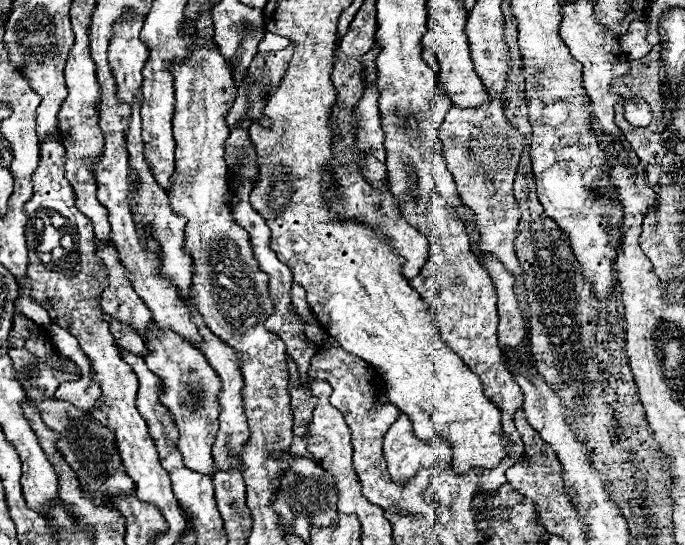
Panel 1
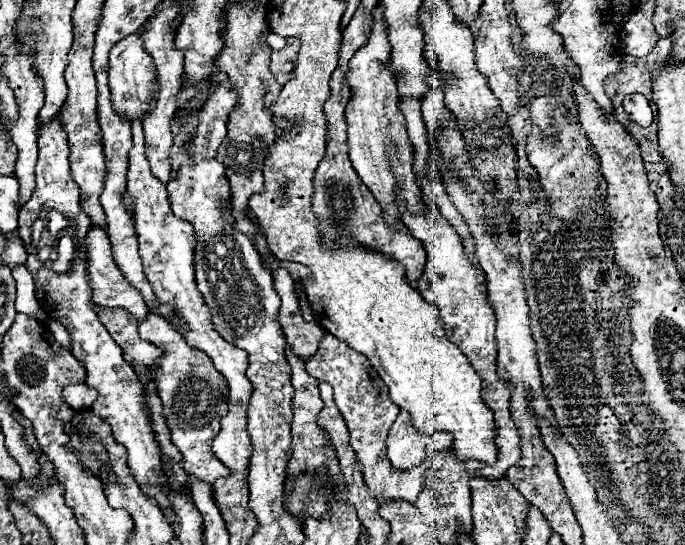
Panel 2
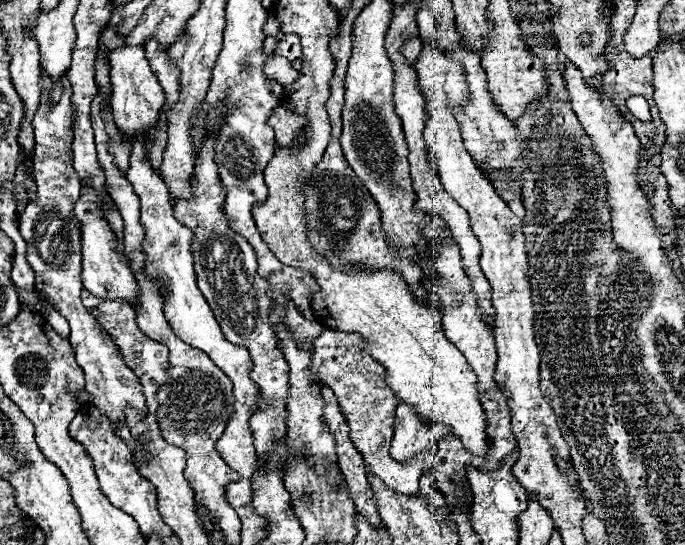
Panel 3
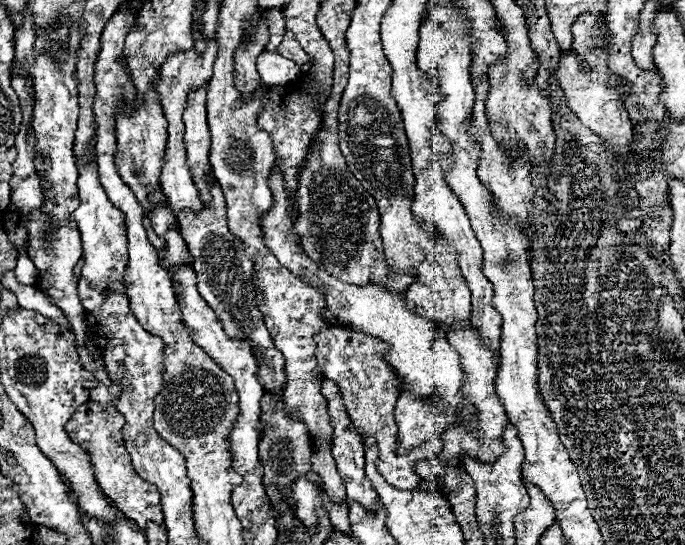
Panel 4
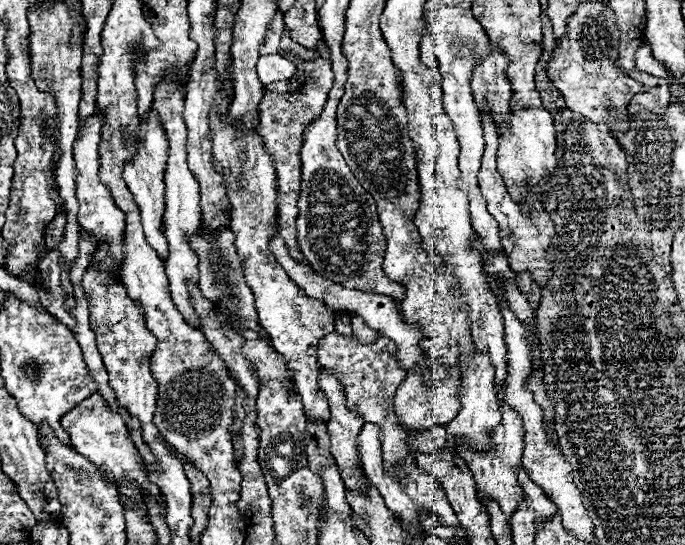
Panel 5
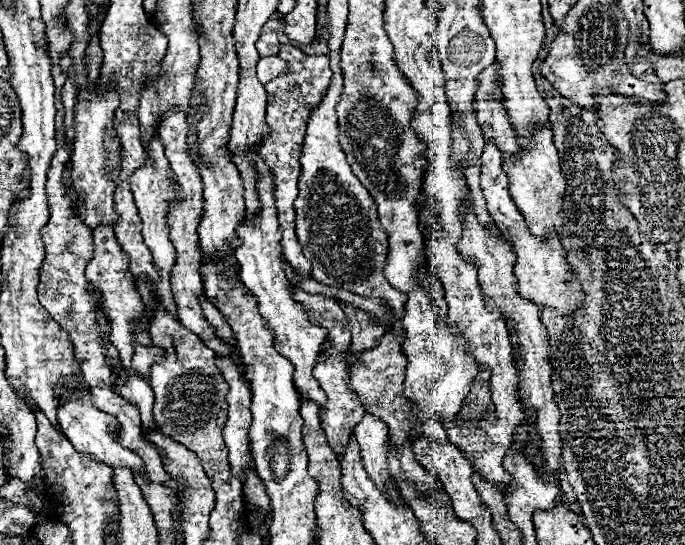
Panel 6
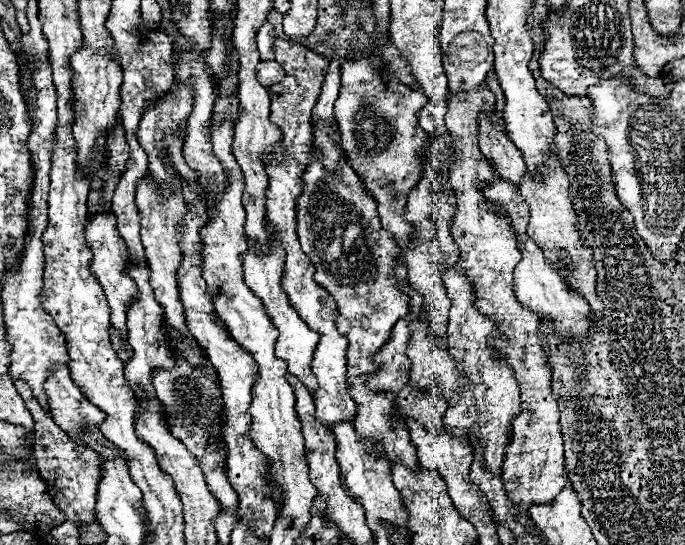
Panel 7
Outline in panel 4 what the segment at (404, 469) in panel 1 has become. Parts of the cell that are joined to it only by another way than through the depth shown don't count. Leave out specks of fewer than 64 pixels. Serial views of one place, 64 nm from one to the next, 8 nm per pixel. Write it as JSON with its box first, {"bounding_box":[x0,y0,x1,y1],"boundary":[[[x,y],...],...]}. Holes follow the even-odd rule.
{"bounding_box":[394,392,452,454],"boundary":[[[400,392],[398,404],[394,408],[396,424],[398,424],[398,440],[396,454],[410,452],[426,442],[434,434],[446,432],[452,422],[452,412],[442,412],[436,404],[428,404],[420,398],[414,398],[408,392]]]}

